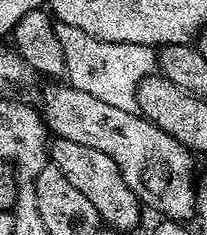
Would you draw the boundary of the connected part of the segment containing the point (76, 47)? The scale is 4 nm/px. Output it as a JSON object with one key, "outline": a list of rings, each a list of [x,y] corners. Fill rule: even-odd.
{"outline":[[[63,22],[57,23],[56,36],[60,40],[60,48],[64,48],[65,77],[69,85],[80,88],[80,92],[88,92],[88,96],[96,96],[96,100],[104,100],[104,104],[112,104],[124,112],[138,113],[136,88],[150,74],[155,73],[155,47],[123,42],[101,42],[88,36],[88,32],[80,32],[80,28]]]}

